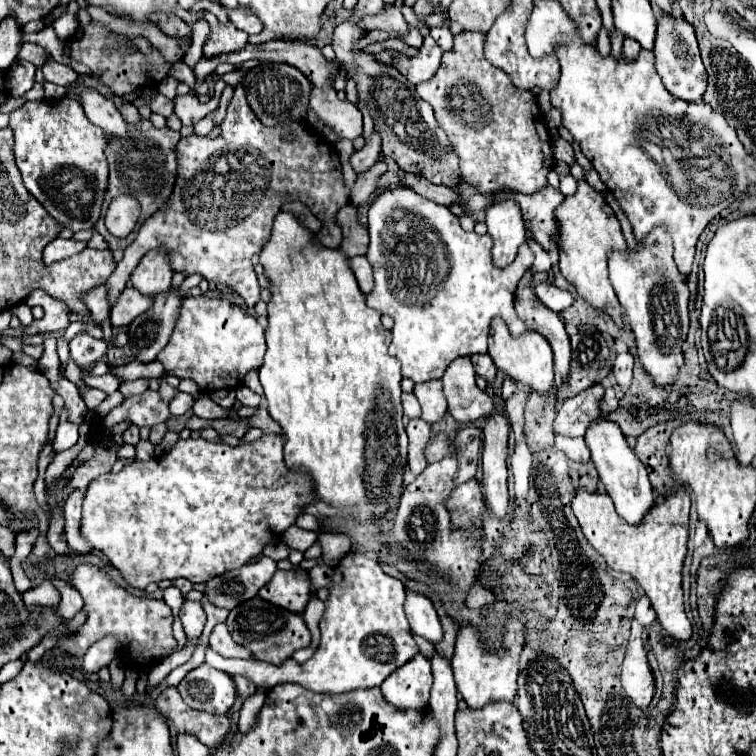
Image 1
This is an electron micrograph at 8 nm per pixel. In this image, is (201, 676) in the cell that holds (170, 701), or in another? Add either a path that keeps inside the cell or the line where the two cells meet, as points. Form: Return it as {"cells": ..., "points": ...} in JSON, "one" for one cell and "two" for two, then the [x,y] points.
{"cells":"two","points":[[177,687],[184,703],[192,709],[216,715],[228,715]]}

